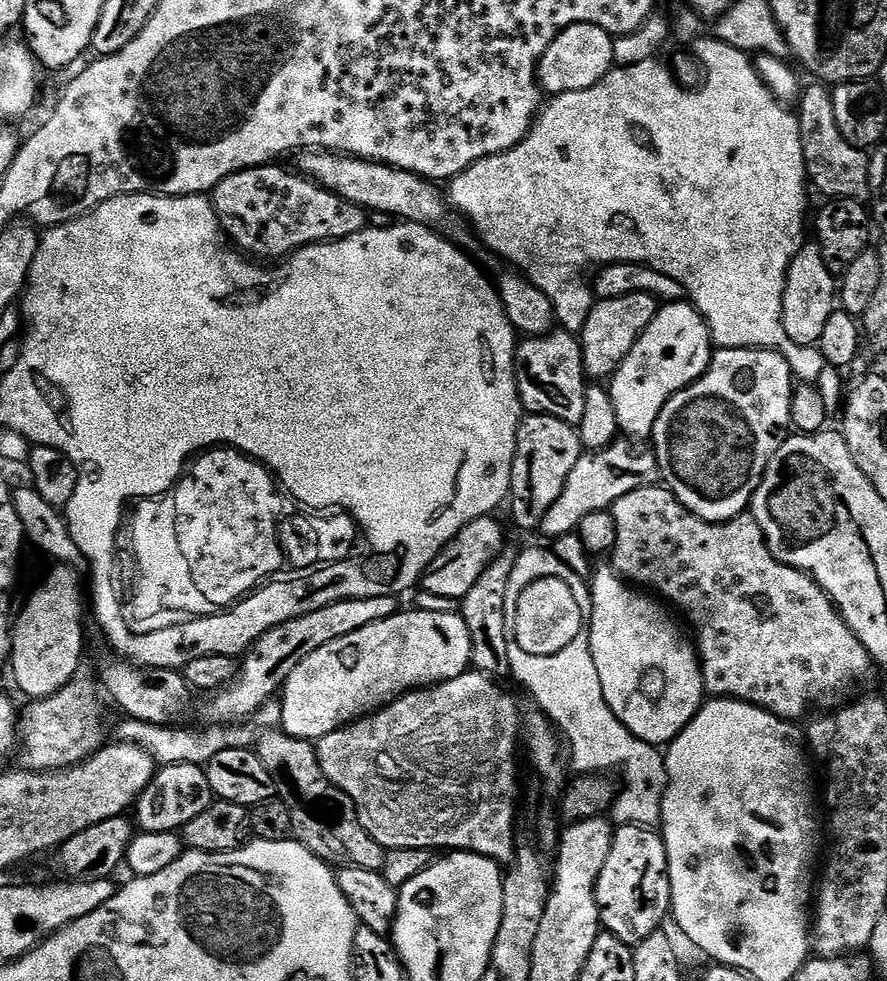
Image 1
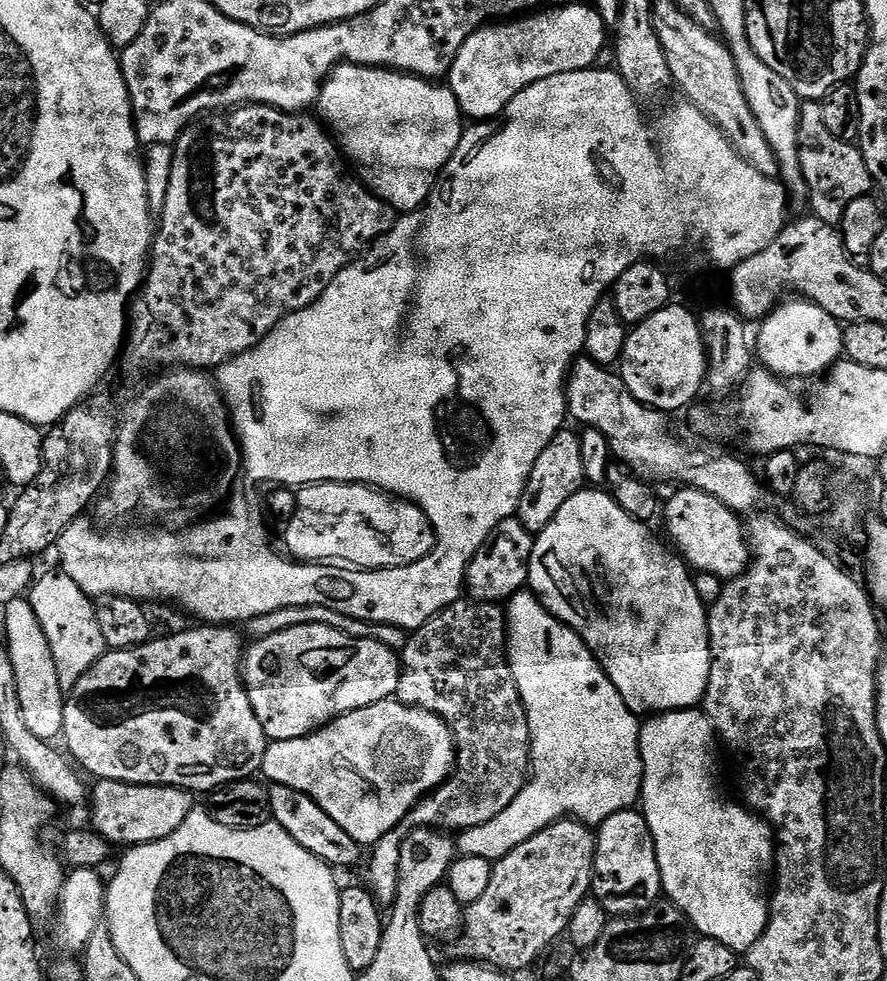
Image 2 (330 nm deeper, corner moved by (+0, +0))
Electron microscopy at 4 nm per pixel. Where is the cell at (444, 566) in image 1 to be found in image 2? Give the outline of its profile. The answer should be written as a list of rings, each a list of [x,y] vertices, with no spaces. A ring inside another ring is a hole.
[[[519,518],[503,520],[482,542],[478,554],[469,562],[466,570],[466,592],[473,600],[486,600],[492,603],[507,602],[512,595],[521,591],[528,583],[530,558],[536,541],[533,533]]]

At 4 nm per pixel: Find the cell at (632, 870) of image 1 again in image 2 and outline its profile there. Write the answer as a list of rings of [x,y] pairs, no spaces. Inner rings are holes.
[[[643,811],[619,812],[599,825],[596,832],[596,875],[592,878],[592,892],[613,917],[644,912],[661,899],[662,885],[656,847]]]

